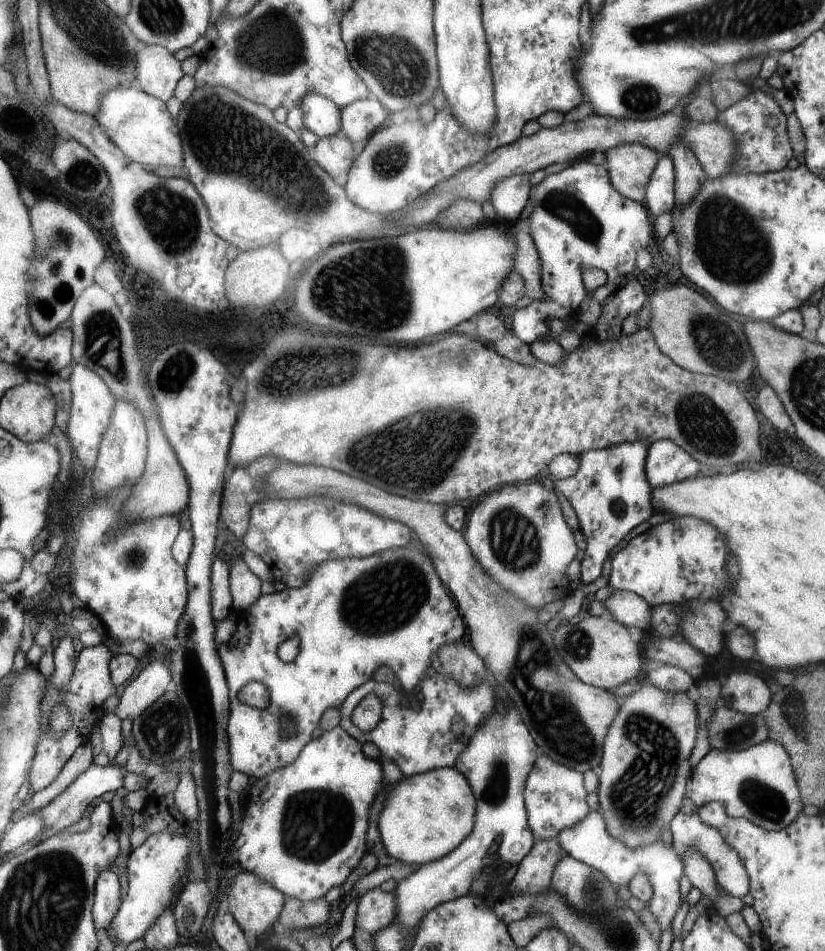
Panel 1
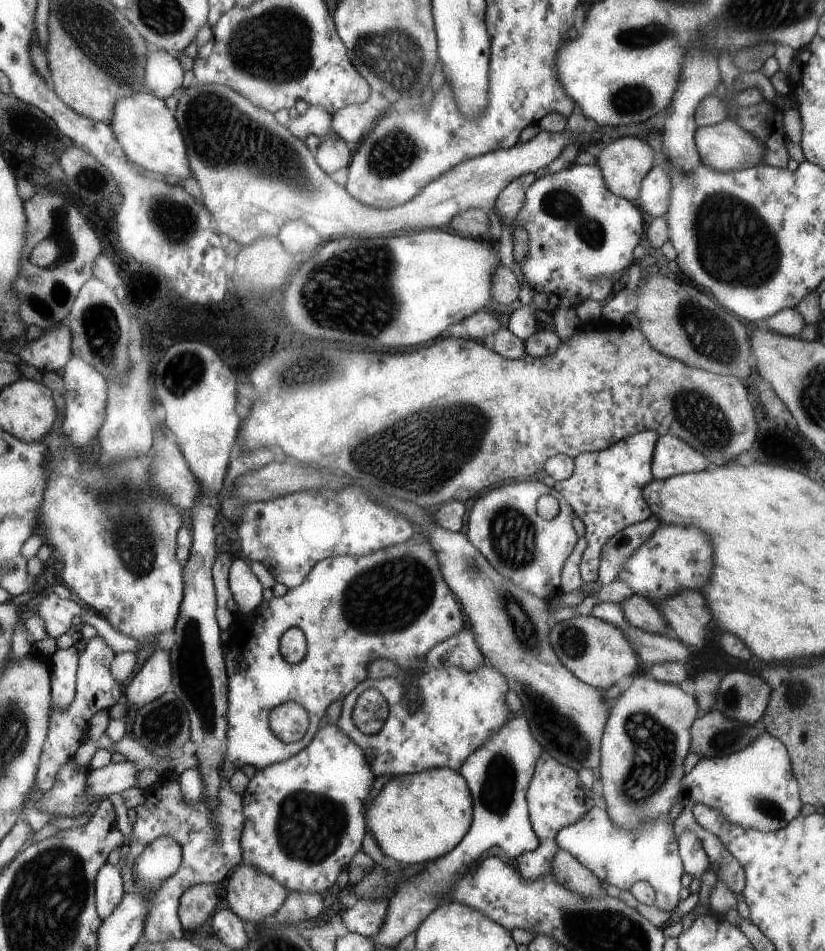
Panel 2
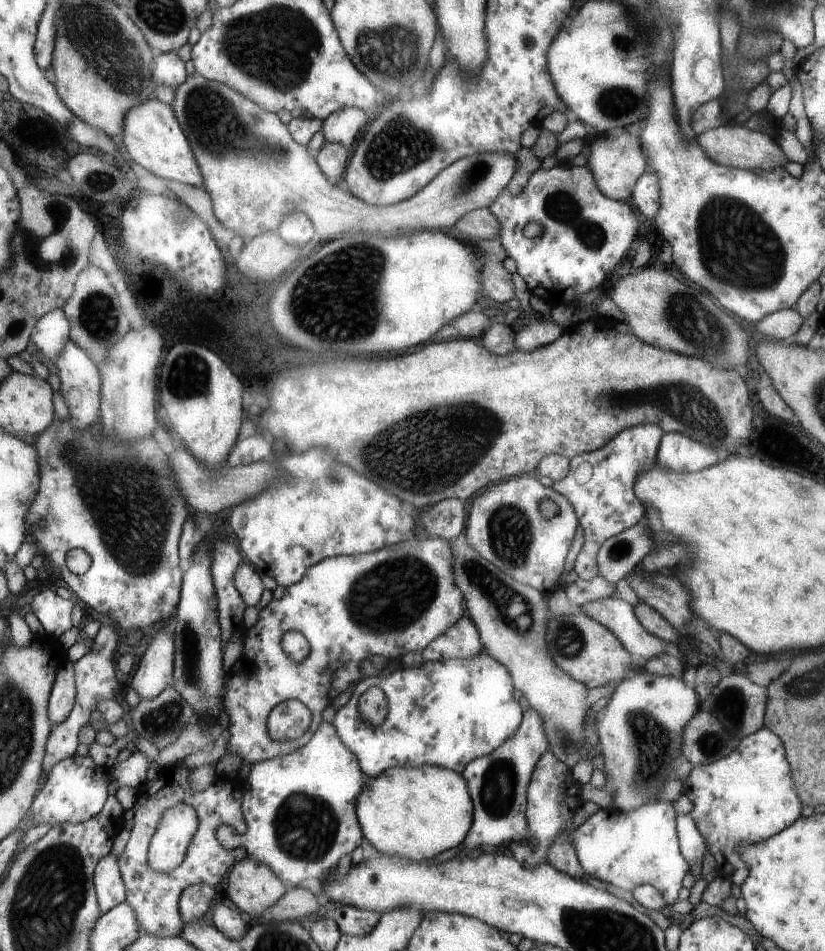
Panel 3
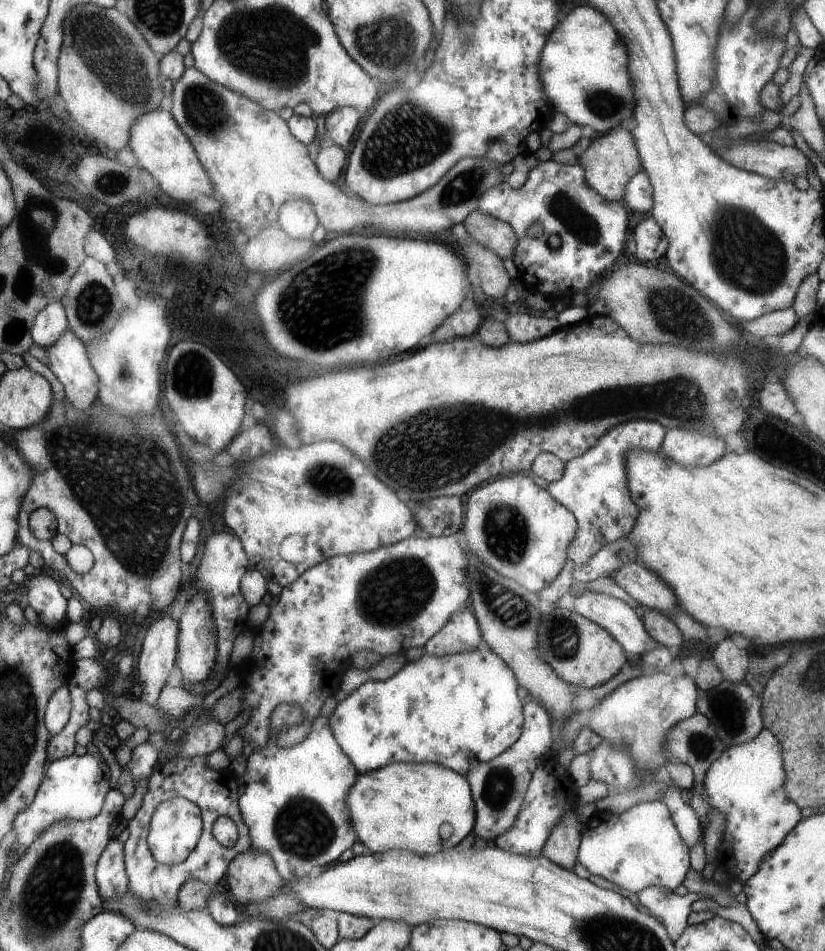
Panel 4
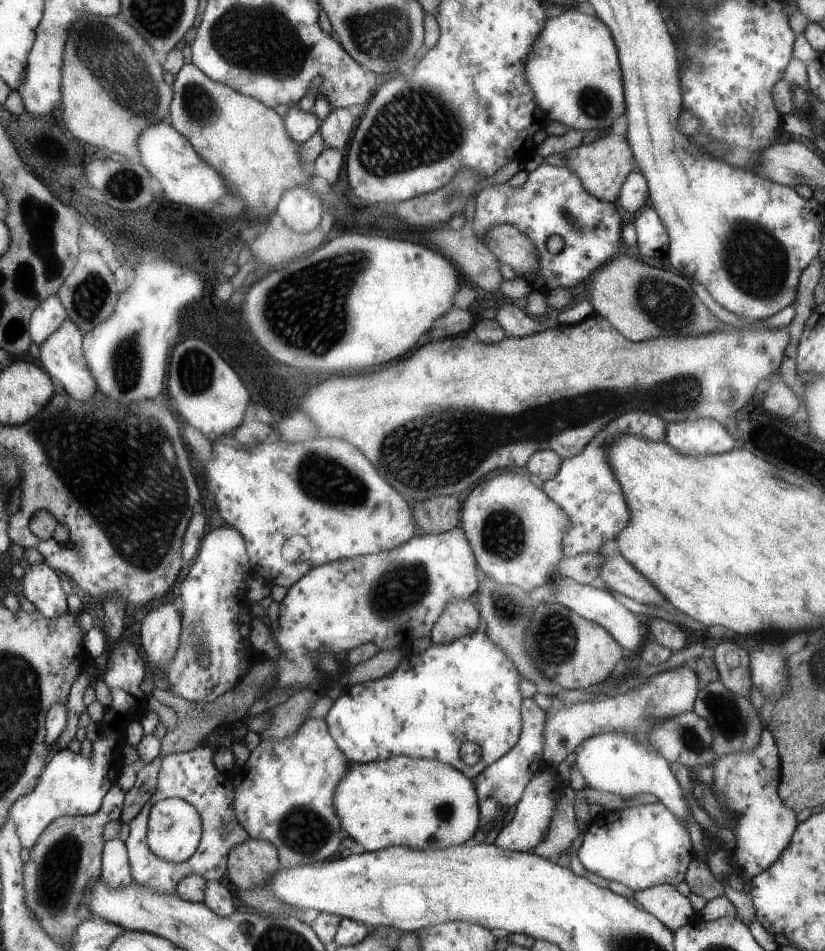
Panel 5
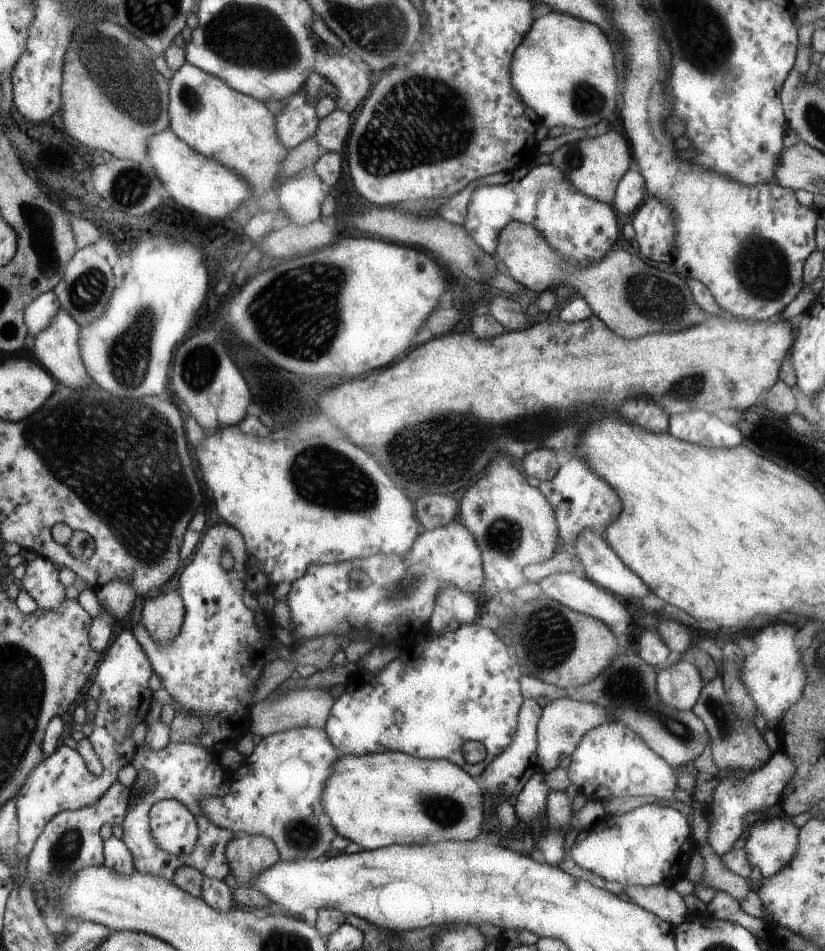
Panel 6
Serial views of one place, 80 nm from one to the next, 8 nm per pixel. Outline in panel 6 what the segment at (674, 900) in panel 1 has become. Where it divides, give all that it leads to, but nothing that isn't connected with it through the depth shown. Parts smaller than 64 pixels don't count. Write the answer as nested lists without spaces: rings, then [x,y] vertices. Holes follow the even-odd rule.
[[[646,803],[623,814],[606,814],[589,831],[580,835],[569,850],[573,862],[585,870],[590,870],[605,881],[619,882],[625,887],[635,885],[648,887],[659,883],[670,885],[686,872],[689,857],[695,852],[686,818],[674,808]]]

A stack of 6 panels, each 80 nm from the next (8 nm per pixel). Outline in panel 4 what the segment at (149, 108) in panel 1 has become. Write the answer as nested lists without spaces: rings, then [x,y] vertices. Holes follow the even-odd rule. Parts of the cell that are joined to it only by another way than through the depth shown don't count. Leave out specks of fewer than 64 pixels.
[[[157,109],[142,114],[132,126],[129,147],[137,158],[137,164],[159,182],[167,196],[191,202],[199,194],[213,194],[212,178],[172,111]]]

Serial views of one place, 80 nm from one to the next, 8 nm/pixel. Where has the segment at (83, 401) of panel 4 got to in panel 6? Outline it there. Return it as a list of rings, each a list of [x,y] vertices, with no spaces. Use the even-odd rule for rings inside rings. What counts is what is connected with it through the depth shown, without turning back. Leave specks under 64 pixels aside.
[[[59,308],[53,322],[35,336],[34,354],[37,362],[44,367],[58,382],[71,386],[75,390],[85,390],[91,384],[91,376],[85,366],[79,346],[81,326],[76,319],[64,308]]]

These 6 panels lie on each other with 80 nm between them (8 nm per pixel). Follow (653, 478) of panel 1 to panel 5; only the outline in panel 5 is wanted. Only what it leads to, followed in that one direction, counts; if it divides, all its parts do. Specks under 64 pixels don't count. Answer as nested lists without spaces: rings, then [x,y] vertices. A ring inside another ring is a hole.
[[[707,416],[692,421],[669,423],[662,441],[681,455],[693,457],[721,454],[733,448],[733,440],[723,424]]]

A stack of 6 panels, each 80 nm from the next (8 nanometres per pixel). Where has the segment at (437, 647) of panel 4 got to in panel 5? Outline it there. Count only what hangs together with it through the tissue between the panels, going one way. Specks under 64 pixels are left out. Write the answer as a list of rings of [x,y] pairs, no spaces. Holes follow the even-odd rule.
[[[466,599],[449,601],[432,626],[430,642],[434,645],[444,645],[470,635],[481,628],[479,618],[478,610]]]

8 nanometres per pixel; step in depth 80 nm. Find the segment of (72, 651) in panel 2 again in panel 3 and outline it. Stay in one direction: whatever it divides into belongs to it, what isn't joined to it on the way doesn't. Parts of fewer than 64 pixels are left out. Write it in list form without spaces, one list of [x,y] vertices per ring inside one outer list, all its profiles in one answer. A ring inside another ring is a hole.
[[[75,661],[66,662],[66,665],[59,669],[56,676],[52,696],[50,697],[49,716],[53,726],[67,720],[73,708],[75,708],[76,696],[78,693],[76,685]]]

